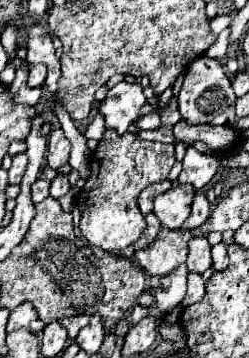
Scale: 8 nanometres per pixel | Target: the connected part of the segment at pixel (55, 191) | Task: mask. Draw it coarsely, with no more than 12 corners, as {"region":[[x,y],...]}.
{"region":[[58,174],[52,180],[50,196],[62,198],[70,190],[68,176]]}

